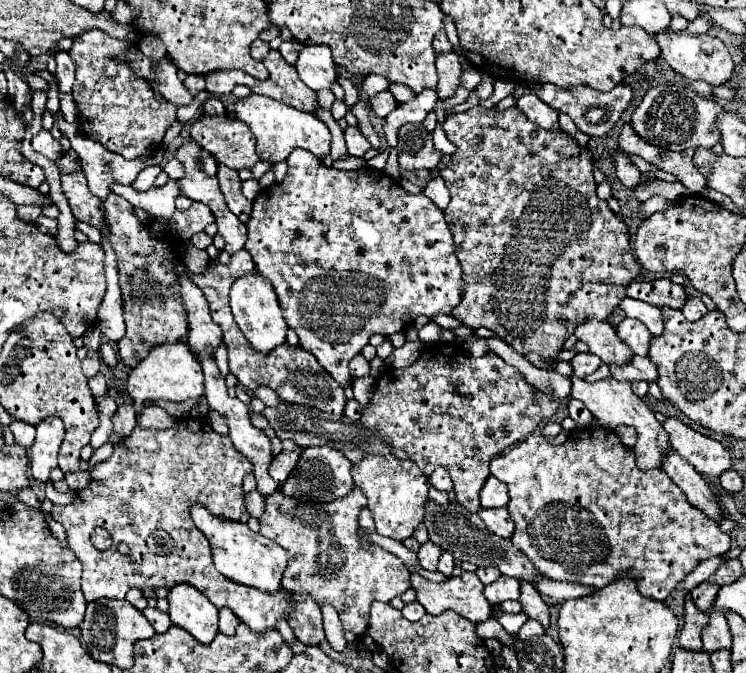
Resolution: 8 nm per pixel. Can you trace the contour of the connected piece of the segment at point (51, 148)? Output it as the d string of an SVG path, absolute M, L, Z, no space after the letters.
M41 130L41 132L31 140L31 144L33 144L33 150L35 150L35 152L47 156L49 160L59 160L59 158L63 156L61 144L59 144L59 142L51 136L51 132L47 132L47 130Z

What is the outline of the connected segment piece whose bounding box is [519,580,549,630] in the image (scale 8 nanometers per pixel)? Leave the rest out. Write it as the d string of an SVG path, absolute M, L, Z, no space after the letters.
M521 580L521 598L519 602L523 604L523 612L531 618L541 622L541 626L547 630L549 628L549 606L543 602L541 594L529 584Z

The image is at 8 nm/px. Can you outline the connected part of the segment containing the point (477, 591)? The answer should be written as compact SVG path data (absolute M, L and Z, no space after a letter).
M463 572L443 584L413 574L411 586L417 590L417 602L431 614L453 610L471 622L483 622L491 616L491 604L483 598L483 588L475 572Z

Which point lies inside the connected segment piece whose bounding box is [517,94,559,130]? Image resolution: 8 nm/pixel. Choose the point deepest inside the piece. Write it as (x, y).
(537, 111)

